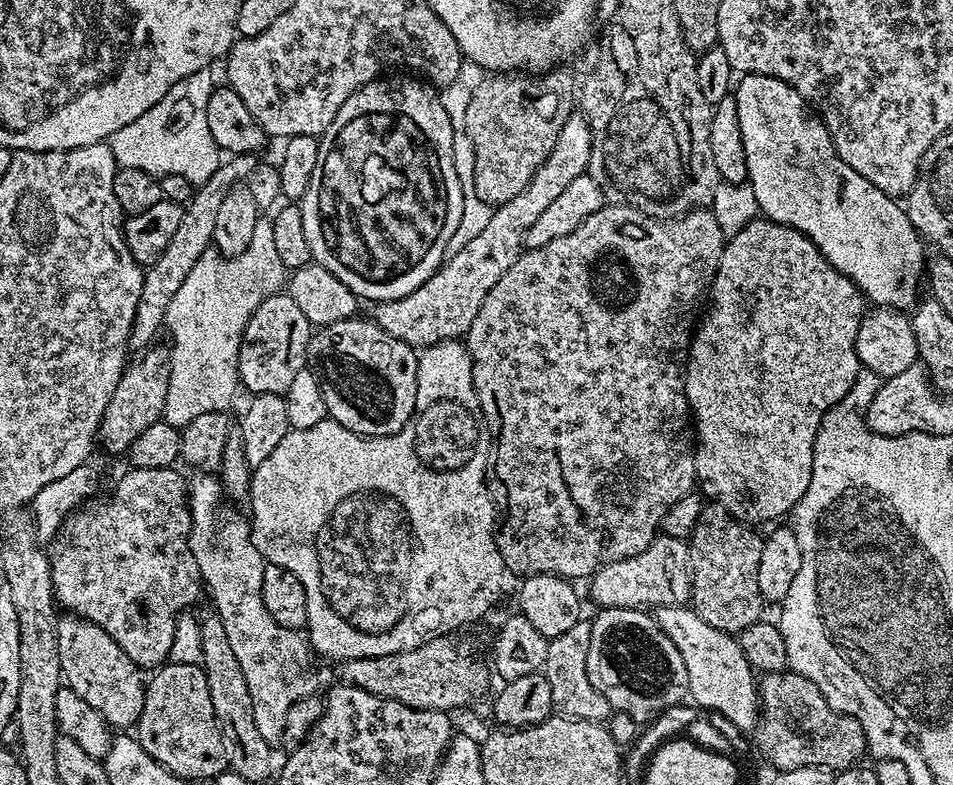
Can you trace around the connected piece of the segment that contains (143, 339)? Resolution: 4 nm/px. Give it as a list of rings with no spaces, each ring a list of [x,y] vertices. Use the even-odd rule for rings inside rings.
[[[254,152],[241,156],[229,155],[227,158],[221,159],[214,174],[210,174],[210,178],[206,178],[206,182],[199,184],[192,193],[192,199],[183,205],[182,222],[178,222],[178,231],[174,233],[174,238],[170,238],[170,246],[166,246],[166,250],[162,250],[162,254],[154,263],[144,268],[142,295],[138,298],[138,310],[134,310],[134,322],[128,338],[129,349],[147,349],[155,341],[152,339],[162,332],[164,315],[174,294],[178,294],[178,289],[186,280],[186,274],[190,272],[194,262],[213,247],[212,235],[217,223],[217,213],[226,194],[236,184],[247,181],[248,172],[254,170],[254,166],[261,163],[261,157]]]

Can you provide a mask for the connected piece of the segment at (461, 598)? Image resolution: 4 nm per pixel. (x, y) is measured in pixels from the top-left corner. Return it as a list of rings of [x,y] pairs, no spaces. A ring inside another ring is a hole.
[[[447,340],[423,349],[418,356],[418,394],[414,414],[398,430],[389,436],[359,436],[346,430],[331,418],[310,426],[310,430],[291,429],[274,454],[266,458],[252,473],[250,493],[250,523],[252,541],[269,564],[277,564],[302,582],[306,590],[306,639],[313,651],[329,656],[333,662],[341,660],[361,660],[378,658],[384,654],[398,654],[429,644],[434,638],[455,633],[455,628],[464,628],[475,620],[480,620],[492,608],[492,603],[500,596],[506,569],[504,559],[496,545],[495,531],[498,527],[498,508],[492,505],[488,484],[484,475],[490,472],[490,444],[481,424],[480,403],[472,381],[472,359],[467,347],[460,340]]]

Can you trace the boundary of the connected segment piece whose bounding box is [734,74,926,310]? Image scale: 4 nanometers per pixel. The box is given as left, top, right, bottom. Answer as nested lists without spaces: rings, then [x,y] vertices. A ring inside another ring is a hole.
[[[751,74],[741,75],[735,81],[734,90],[738,127],[742,130],[742,146],[746,150],[748,183],[754,190],[754,198],[758,198],[761,213],[769,220],[809,236],[826,262],[848,278],[865,301],[882,308],[911,309],[921,295],[920,282],[922,286],[926,276],[926,244],[910,222],[907,211],[901,205],[899,208],[893,197],[882,194],[874,182],[866,182],[858,170],[842,162],[824,121],[808,120],[809,109],[798,90],[770,76]]]

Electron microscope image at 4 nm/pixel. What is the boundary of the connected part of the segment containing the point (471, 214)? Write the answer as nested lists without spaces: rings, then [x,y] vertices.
[[[466,62],[458,70],[458,78],[454,78],[454,82],[450,82],[450,86],[439,89],[438,92],[445,117],[452,124],[452,174],[458,178],[462,197],[458,230],[452,234],[451,238],[451,243],[456,246],[470,242],[470,238],[482,234],[482,230],[486,230],[494,211],[493,205],[482,202],[482,198],[478,198],[478,194],[474,190],[474,146],[470,146],[470,138],[466,138],[466,134],[463,132],[466,122],[466,102],[470,102],[470,97],[473,96],[478,82],[482,82],[485,75],[484,69],[479,68],[477,64]]]

